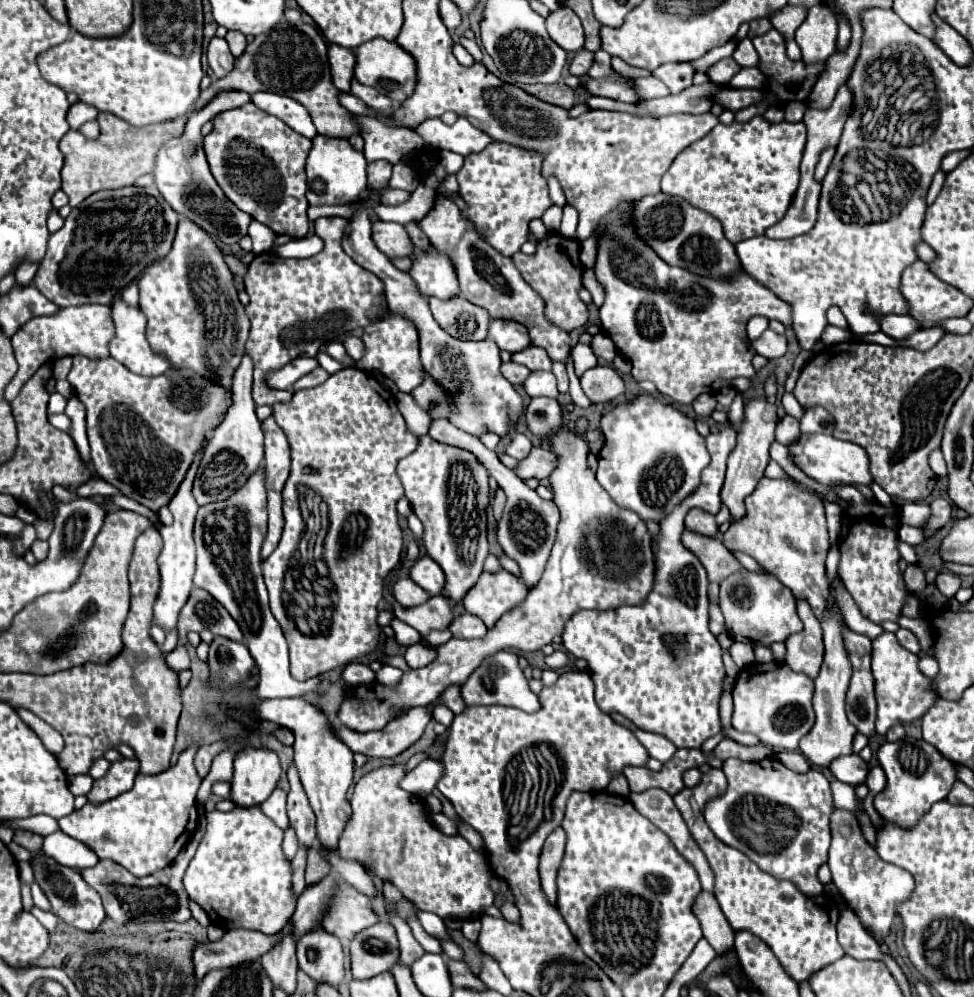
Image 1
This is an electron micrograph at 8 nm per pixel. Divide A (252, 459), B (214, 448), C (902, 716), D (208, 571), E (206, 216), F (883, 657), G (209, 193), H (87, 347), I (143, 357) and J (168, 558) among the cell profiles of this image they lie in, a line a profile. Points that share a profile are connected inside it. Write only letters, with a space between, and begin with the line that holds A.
A B
C F
D
E G
H
I
J

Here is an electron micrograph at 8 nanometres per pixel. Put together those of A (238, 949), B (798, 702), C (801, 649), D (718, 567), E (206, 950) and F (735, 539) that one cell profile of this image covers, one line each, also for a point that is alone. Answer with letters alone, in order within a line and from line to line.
A E
B
C
D
F

